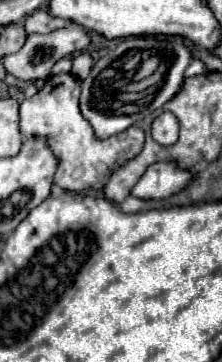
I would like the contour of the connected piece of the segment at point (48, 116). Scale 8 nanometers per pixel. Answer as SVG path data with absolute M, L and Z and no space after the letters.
M56 75L50 77L34 97L24 99L20 103L20 131L34 133L35 136L46 137L50 149L58 155L60 165L54 175L54 183L66 191L86 191L86 189L102 189L106 179L114 169L120 167L120 153L130 153L130 159L136 157L134 149L144 147L144 131L138 125L108 137L94 137L94 129L82 117L78 107L80 97L80 81L72 75Z

